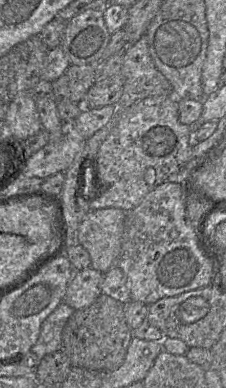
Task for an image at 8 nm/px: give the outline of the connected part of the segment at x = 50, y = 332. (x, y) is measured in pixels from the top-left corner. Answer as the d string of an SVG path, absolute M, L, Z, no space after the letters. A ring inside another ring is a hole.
M61 302L58 307L43 321L37 341L30 351L40 359L45 355L60 351L62 332L74 309Z

